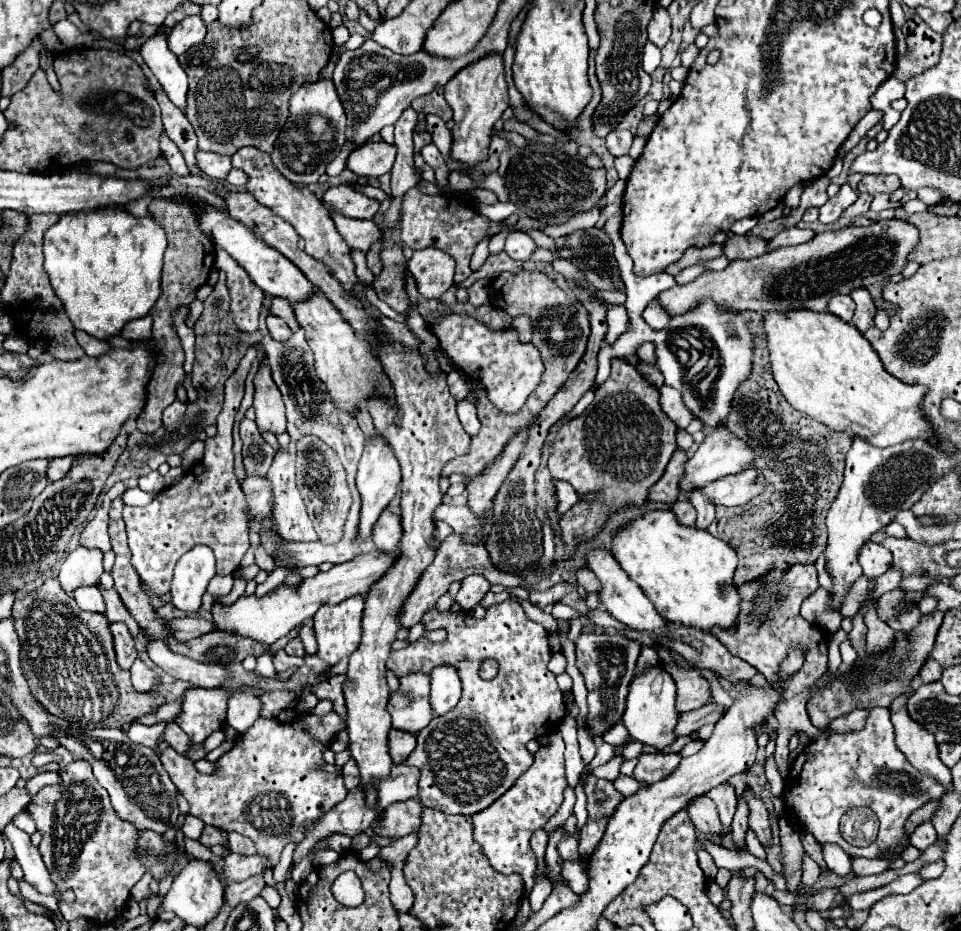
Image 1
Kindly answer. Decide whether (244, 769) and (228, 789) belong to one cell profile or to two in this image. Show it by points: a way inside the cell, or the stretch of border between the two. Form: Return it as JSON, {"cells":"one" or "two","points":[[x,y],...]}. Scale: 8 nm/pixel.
{"cells":"one","points":[[239,783]]}

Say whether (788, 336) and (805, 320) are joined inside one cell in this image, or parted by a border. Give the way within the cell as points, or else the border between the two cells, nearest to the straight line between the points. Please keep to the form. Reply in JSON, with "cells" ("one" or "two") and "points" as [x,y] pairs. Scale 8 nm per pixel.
{"cells":"one","points":[[793,336]]}

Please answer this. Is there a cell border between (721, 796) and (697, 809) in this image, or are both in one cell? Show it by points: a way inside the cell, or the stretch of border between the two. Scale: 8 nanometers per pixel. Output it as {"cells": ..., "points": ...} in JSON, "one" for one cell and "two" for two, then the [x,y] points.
{"cells":"two","points":[[705,795],[710,800],[712,800],[712,802],[716,805],[720,822],[723,824],[723,827],[727,828],[729,831]]}

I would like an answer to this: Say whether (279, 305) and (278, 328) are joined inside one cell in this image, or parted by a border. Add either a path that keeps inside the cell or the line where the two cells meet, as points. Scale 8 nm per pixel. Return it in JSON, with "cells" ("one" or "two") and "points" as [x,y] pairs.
{"cells":"two","points":[[271,313],[275,314],[276,316],[279,316],[281,319],[284,319],[286,321],[286,324],[288,324],[290,330],[292,330],[293,333]]}

